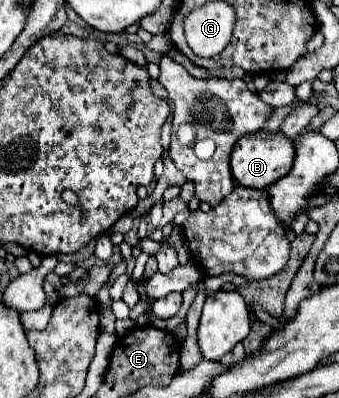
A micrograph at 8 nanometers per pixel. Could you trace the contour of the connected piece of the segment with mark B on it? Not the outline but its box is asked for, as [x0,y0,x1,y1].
[229,130,295,190]

